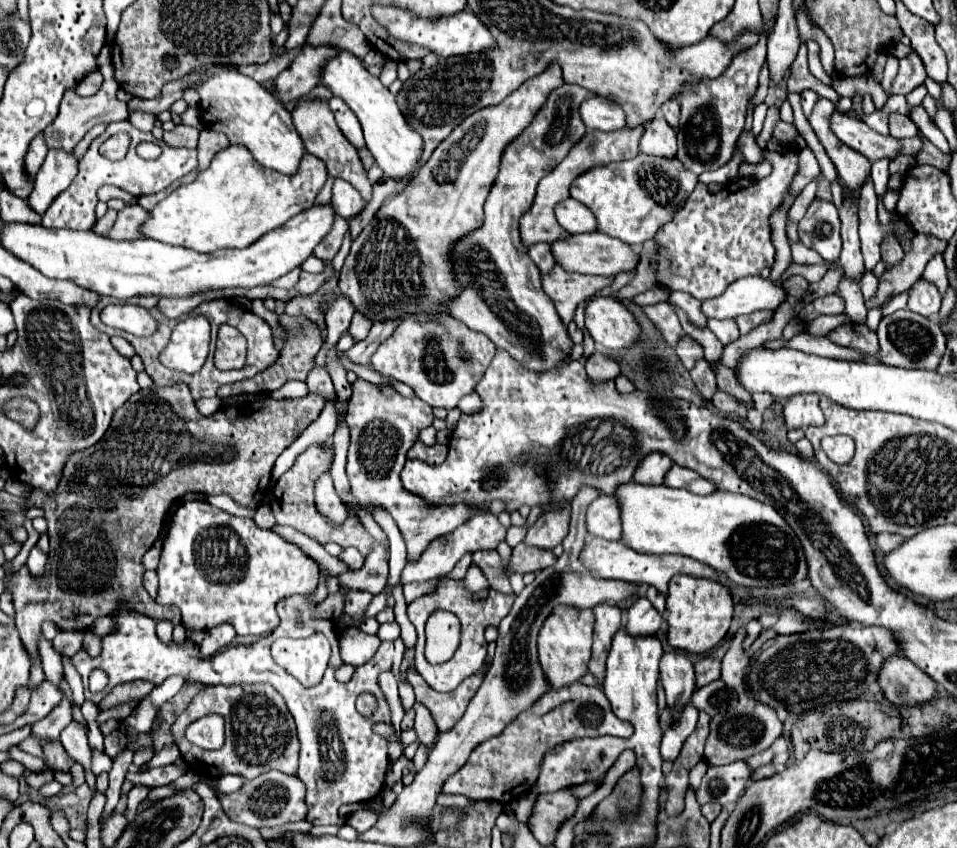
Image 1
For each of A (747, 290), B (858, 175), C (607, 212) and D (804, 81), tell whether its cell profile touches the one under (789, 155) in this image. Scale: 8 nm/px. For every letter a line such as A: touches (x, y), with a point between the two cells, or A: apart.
A: touches (732, 283)
B: apart
C: touches (677, 211)
D: apart

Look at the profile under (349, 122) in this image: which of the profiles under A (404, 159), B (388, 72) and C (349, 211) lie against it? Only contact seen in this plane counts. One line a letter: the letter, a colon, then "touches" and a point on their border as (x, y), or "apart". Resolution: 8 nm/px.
A: touches (355, 116)
B: apart
C: apart

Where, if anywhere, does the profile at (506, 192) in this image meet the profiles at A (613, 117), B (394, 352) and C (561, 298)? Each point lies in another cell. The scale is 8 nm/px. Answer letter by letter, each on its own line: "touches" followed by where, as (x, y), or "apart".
A: touches (580, 114)
B: touches (474, 330)
C: touches (552, 301)

